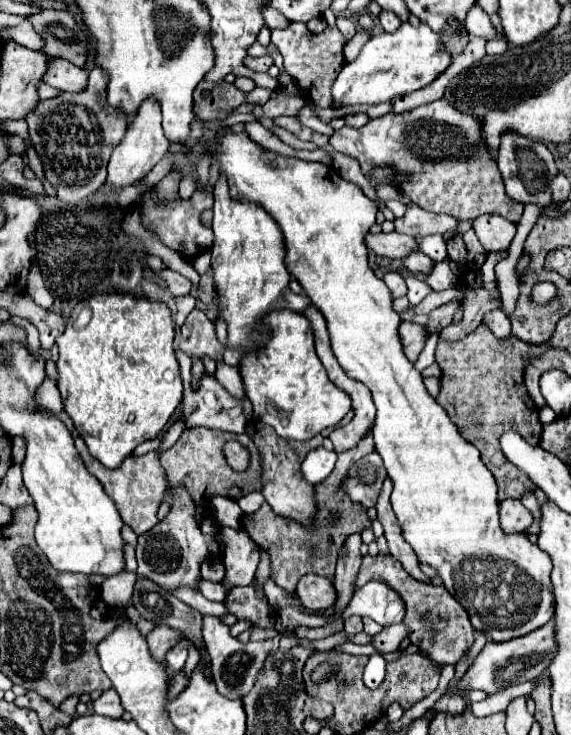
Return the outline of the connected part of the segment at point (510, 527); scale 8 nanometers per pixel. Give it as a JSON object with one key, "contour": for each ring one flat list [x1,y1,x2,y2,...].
{"contour":[[503,500,501,502,501,528,507,532,507,534,513,534,513,532,527,532,527,528,531,526,533,522,533,516,531,512,519,502,519,500]]}

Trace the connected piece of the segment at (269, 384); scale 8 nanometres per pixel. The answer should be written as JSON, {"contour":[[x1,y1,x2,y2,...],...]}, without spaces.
{"contour":[[271,310,263,316,263,324,269,326,269,338,259,350,243,354,239,360,245,396,253,404,255,418,273,426,287,440,311,440,321,430,339,424,351,410,351,398,329,382,315,354,309,320,293,310]]}

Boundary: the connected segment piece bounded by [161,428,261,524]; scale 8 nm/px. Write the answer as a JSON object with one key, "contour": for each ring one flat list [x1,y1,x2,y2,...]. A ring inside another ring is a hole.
{"contour":[[191,428,181,434,181,438,175,442,173,448,165,450,161,456,161,464,167,472,167,480,171,490,177,486,185,486,189,496,193,498,197,506,197,524,203,524,205,518,211,516,211,498,213,496,225,496,231,500,239,500,249,492,261,490,261,456,253,444,253,440,247,434,231,434,231,432,219,432,209,428],[227,440,239,440,251,454,251,466,245,472,235,472,227,466,223,456,223,444]]}

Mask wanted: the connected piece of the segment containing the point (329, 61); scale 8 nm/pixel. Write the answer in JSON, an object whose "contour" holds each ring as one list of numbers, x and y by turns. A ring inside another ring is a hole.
{"contour":[[291,22,283,30,271,30,271,42,281,52,283,60,285,60,283,66,285,66,287,74,295,80,295,84,299,86,303,96,321,108,333,108,331,86,333,86,337,74,341,72,341,68,345,66,343,48,347,42,343,38,343,34,339,32,339,28,329,26,325,32,313,34,313,32,309,32,305,22]]}

